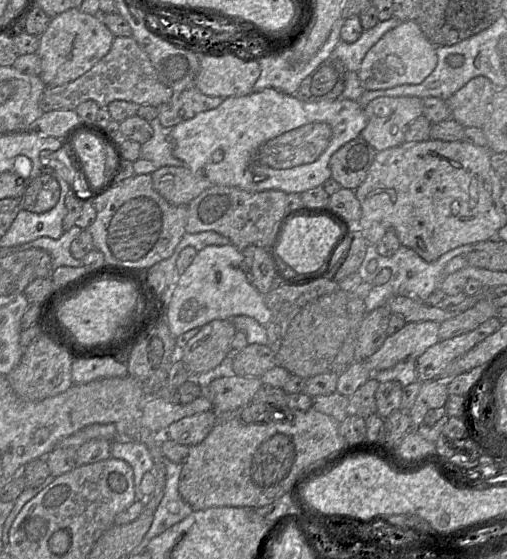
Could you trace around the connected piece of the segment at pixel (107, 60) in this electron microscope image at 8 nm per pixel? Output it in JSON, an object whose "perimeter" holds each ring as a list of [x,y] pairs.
{"perimeter":[[[118,36],[109,52],[89,71],[69,83],[47,87],[39,98],[39,106],[43,112],[75,110],[81,103],[92,100],[100,108],[106,108],[113,101],[124,100],[158,107],[171,97],[172,89],[159,81],[150,58],[136,40],[132,36]]]}

